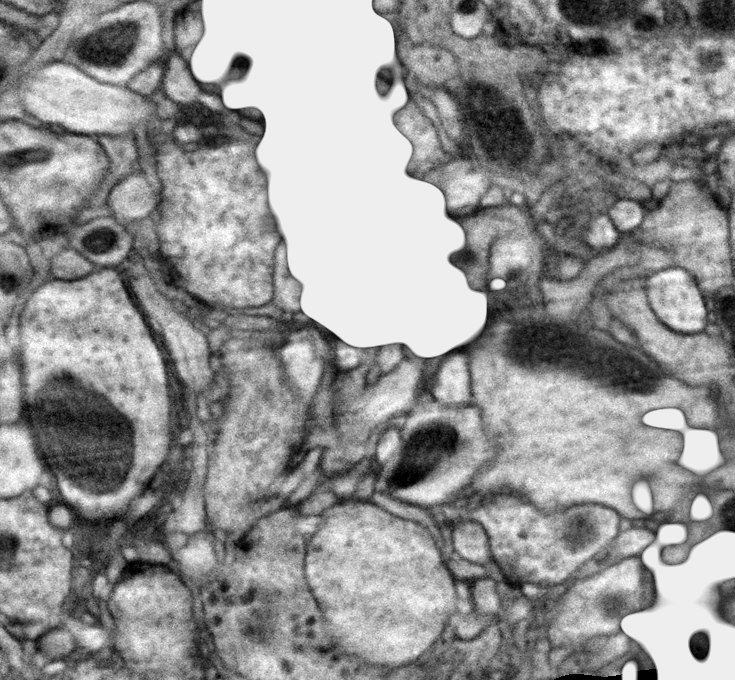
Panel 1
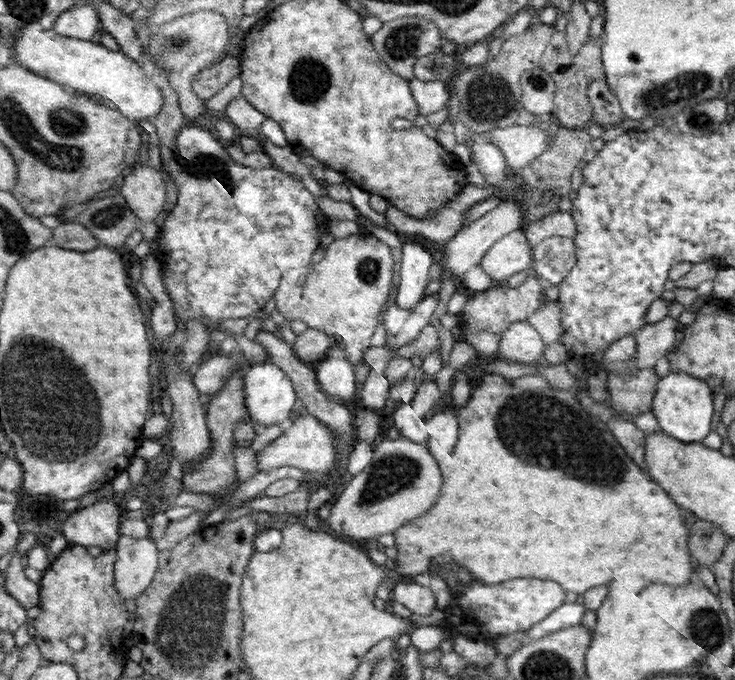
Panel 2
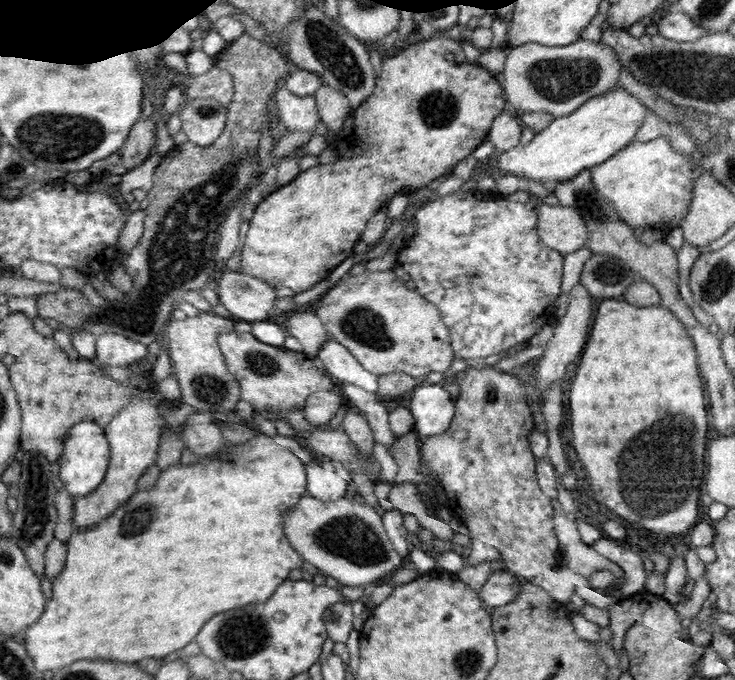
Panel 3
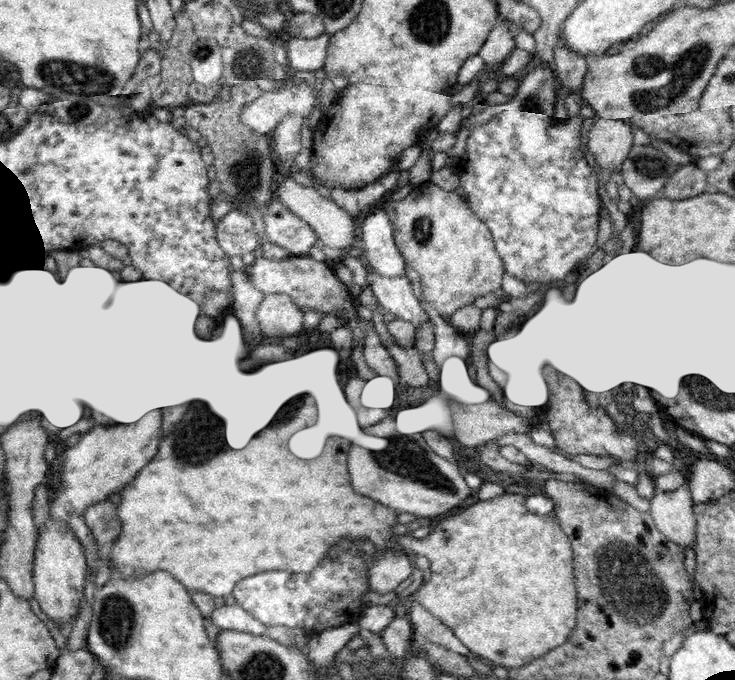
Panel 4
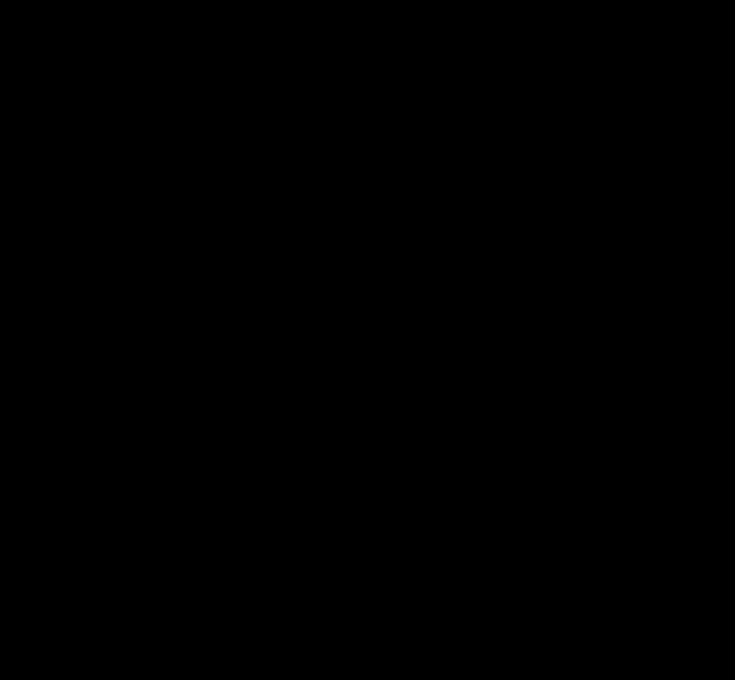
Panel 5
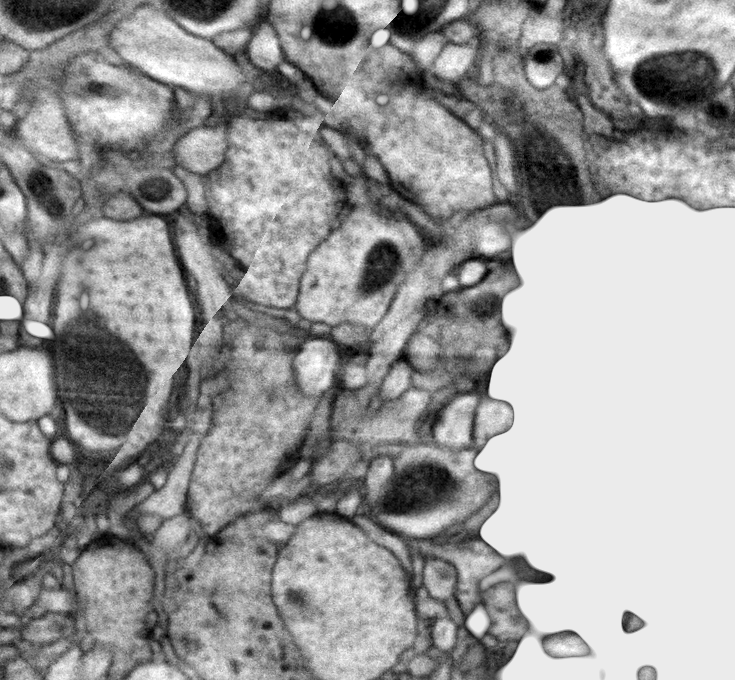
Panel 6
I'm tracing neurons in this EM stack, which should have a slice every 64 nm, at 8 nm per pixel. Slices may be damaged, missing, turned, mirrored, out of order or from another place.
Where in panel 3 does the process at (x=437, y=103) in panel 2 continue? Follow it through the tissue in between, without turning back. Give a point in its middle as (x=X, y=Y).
(x=294, y=114)

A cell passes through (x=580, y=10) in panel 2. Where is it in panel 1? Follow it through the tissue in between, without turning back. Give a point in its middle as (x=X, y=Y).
(x=525, y=16)

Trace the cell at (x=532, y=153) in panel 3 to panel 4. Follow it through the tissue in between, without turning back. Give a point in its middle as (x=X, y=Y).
(x=618, y=9)

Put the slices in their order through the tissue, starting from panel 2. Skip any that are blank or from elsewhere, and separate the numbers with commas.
2, 4, 1, 6, 3

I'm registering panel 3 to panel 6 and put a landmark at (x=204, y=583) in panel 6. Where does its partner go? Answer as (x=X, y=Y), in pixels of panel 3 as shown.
(x=568, y=646)

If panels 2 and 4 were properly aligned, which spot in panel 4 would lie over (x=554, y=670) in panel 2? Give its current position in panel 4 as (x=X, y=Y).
(x=250, y=670)

